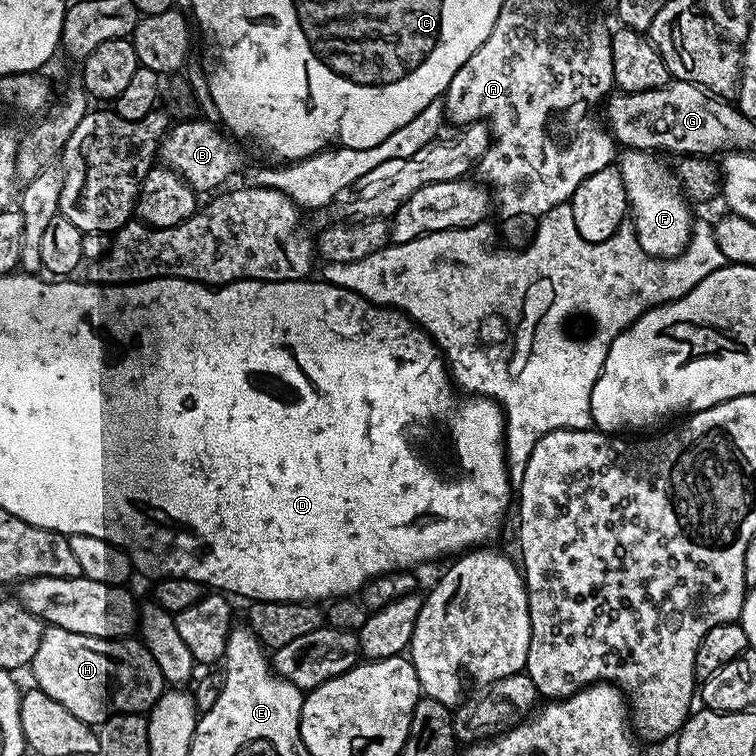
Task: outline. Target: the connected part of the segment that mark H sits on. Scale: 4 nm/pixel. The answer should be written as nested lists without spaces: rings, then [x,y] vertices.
[[[45,627],[42,634],[42,642],[38,642],[38,650],[35,651],[30,665],[30,673],[34,679],[35,687],[41,688],[54,702],[62,702],[74,718],[82,718],[82,722],[99,726],[108,719],[121,712],[139,712],[151,709],[165,691],[166,681],[162,670],[158,670],[158,662],[145,650],[139,642],[133,644],[127,639],[107,640],[106,638],[90,638],[86,634],[74,634],[70,630]]]

